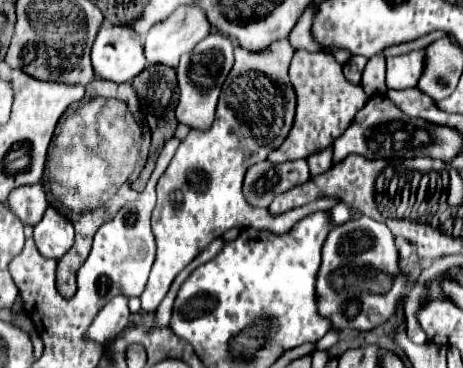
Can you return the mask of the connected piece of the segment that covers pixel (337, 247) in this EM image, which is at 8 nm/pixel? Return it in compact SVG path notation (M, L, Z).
M372 218L348 220L346 224L334 226L322 248L322 266L318 270L316 290L318 290L318 312L322 318L330 320L336 330L372 330L384 324L398 306L398 296L408 288L408 296L402 300L402 310L406 312L408 338L414 344L426 344L426 334L414 320L414 312L424 302L426 284L416 284L408 280L398 266L398 250L394 248L394 236L388 226Z

